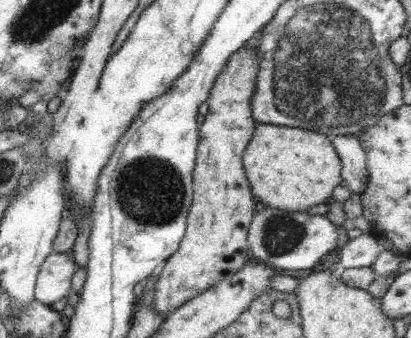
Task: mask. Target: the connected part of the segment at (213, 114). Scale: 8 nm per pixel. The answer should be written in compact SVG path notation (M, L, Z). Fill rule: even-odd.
M257 37L247 40L225 64L225 69L217 76L209 97L206 99L209 109L199 128L199 143L196 151L196 164L192 173L194 195L192 207L186 224L186 233L178 251L167 259L167 263L158 277L154 291L153 307L160 314L168 315L181 307L196 295L201 295L208 287L222 279L241 271L245 261L251 259L248 250L247 235L259 205L252 195L250 181L247 179L242 155L255 131L252 114L252 97L256 88L258 74Z

